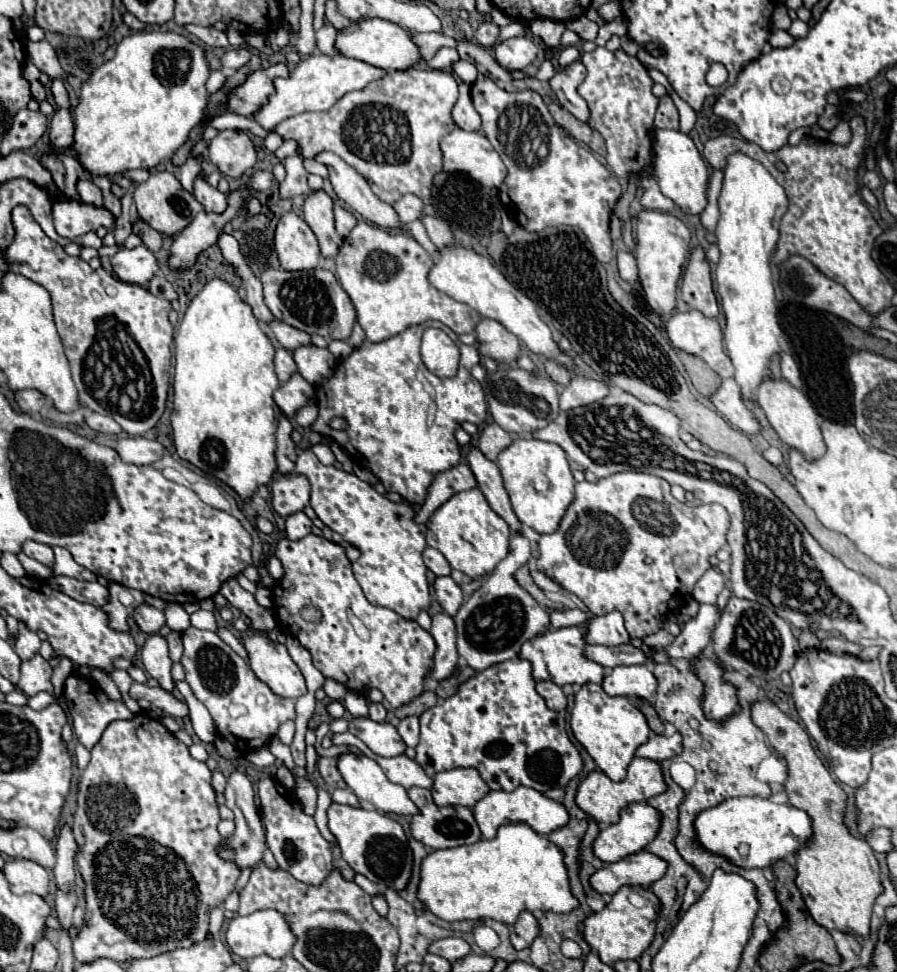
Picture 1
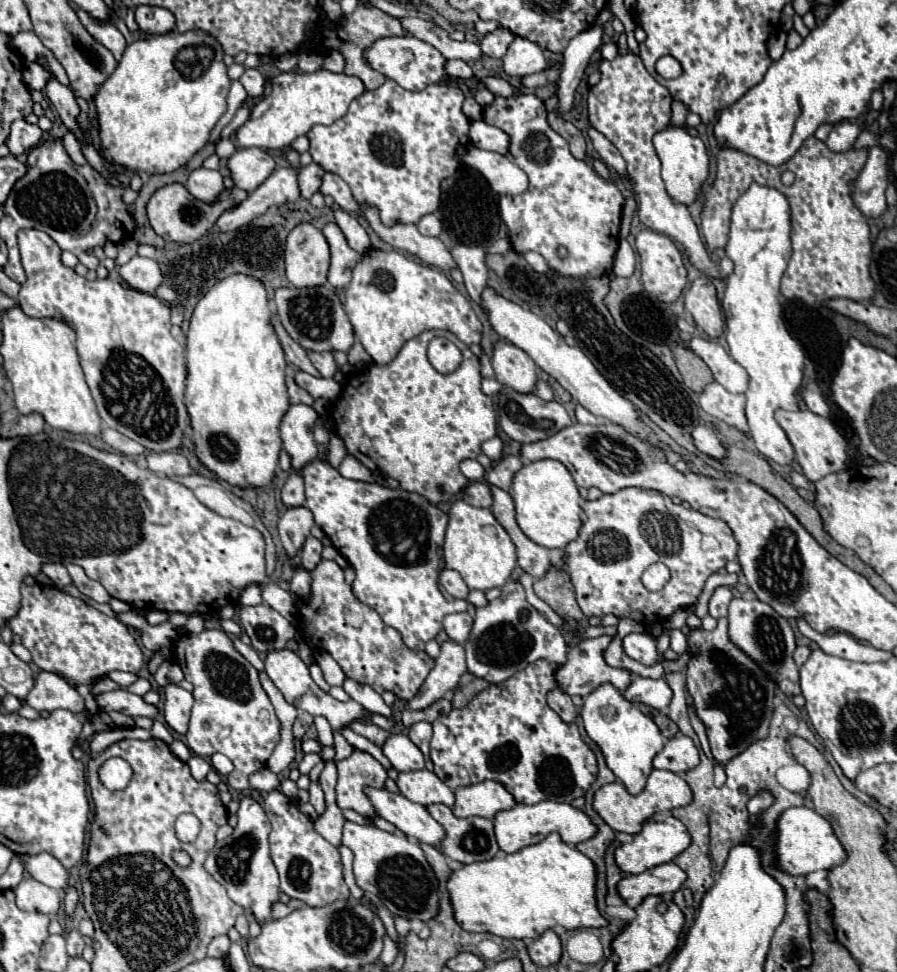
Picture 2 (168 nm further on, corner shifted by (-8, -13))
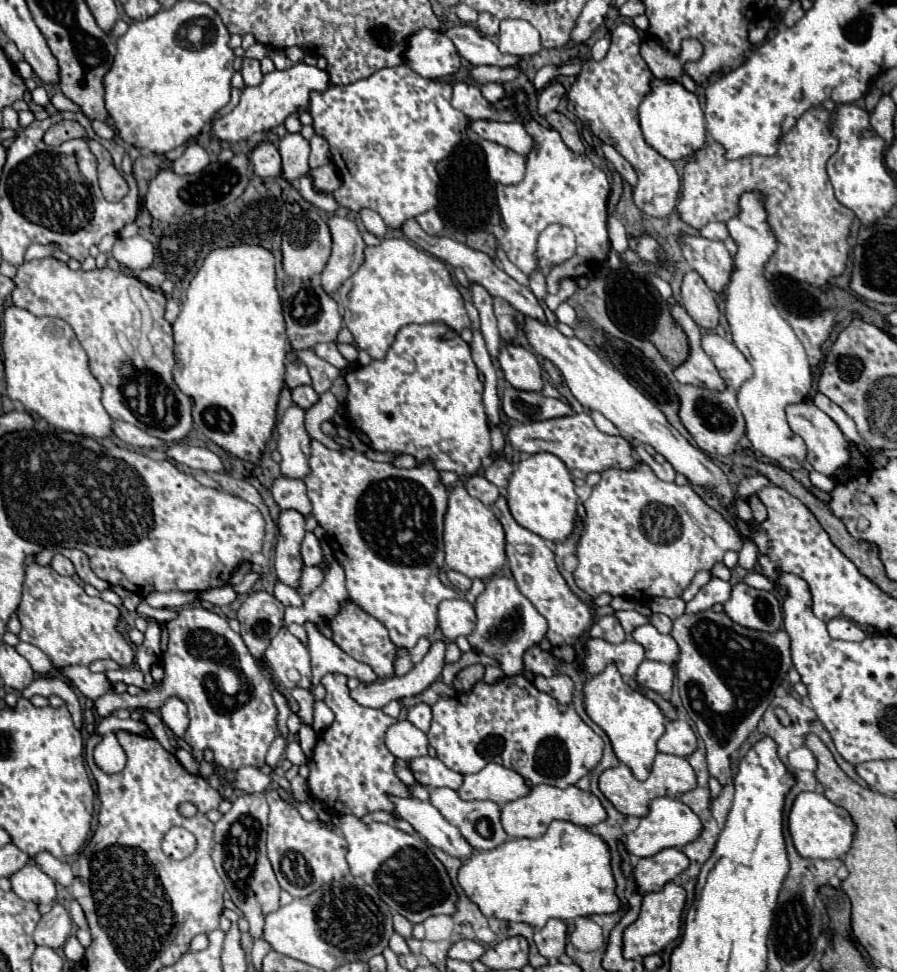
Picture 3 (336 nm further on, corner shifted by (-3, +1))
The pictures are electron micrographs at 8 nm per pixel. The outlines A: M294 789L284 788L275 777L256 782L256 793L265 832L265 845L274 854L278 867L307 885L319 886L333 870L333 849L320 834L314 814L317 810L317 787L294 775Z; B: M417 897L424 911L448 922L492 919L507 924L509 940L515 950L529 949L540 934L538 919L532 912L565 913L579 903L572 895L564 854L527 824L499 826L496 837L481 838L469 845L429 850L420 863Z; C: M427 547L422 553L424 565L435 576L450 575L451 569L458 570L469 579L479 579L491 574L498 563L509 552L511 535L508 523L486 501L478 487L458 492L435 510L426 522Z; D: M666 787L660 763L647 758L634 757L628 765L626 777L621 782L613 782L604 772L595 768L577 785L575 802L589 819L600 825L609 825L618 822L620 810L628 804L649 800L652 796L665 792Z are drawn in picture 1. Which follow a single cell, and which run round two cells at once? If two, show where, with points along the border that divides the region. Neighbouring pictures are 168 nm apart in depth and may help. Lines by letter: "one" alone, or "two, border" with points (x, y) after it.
A: two, border (293, 790), (301, 808), (312, 817)
B: two, border (531, 913), (524, 910), (510, 927)
C: two, border (427, 547), (435, 547), (451, 568)
D: one

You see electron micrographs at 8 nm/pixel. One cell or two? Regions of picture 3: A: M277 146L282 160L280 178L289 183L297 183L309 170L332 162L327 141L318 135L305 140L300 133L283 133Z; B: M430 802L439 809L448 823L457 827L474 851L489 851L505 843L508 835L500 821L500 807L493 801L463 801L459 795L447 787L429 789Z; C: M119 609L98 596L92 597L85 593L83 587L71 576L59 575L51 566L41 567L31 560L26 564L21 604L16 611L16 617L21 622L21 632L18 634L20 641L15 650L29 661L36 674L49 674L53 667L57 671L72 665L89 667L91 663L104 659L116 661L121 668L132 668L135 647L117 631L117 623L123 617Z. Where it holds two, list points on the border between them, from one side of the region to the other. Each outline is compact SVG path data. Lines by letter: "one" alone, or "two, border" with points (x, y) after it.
A: two, border (308, 140), (309, 155), (307, 164), (310, 169)
B: one
C: two, border (20, 640), (34, 644), (49, 659), (53, 666)

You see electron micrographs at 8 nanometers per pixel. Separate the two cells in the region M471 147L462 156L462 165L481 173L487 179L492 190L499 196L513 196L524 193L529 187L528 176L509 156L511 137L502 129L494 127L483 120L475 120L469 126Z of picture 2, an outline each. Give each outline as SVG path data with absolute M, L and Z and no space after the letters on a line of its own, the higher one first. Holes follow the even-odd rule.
M475 120L470 123L469 138L471 146L509 156L511 137L502 129L483 120Z
M471 146L462 156L461 162L481 173L499 196L522 194L529 187L528 176L512 161L511 156Z

